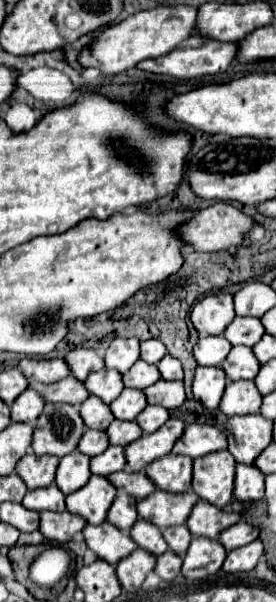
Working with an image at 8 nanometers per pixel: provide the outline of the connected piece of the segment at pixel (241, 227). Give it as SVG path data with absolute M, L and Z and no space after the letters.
M218 202L210 208L204 208L204 210L196 212L192 216L192 220L188 220L186 224L182 224L178 228L178 234L186 244L190 244L190 246L194 246L202 252L220 252L220 250L232 250L232 248L246 246L246 236L248 236L252 226L256 226L254 218L246 216L238 208L234 208L232 204Z

